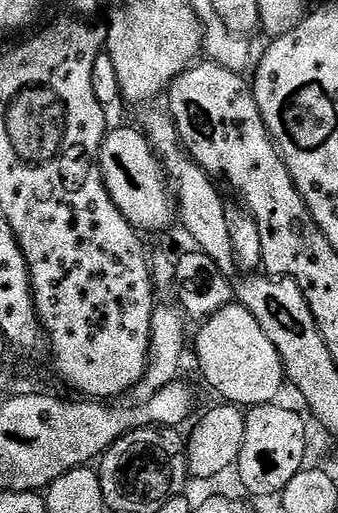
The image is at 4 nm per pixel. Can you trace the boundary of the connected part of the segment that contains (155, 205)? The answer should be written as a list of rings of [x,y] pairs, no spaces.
[[[119,127],[108,130],[99,154],[99,167],[112,201],[132,227],[140,233],[163,231],[177,219],[177,203],[171,194],[167,172],[155,155],[151,143],[142,130]]]

